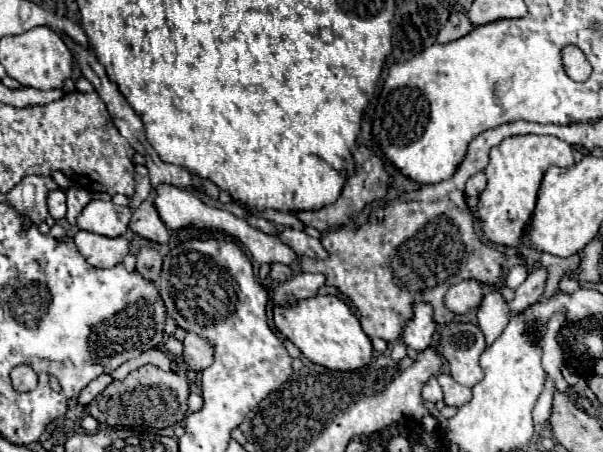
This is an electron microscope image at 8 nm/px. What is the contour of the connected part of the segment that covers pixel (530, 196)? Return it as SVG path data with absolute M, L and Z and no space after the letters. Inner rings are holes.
M540 134L510 136L490 150L490 162L484 168L488 184L480 194L478 202L482 230L490 242L516 246L522 240L522 230L528 224L536 204L536 192L540 188L540 180L548 170L548 166L556 164L560 168L570 168L574 164L572 146L556 136L540 136Z

